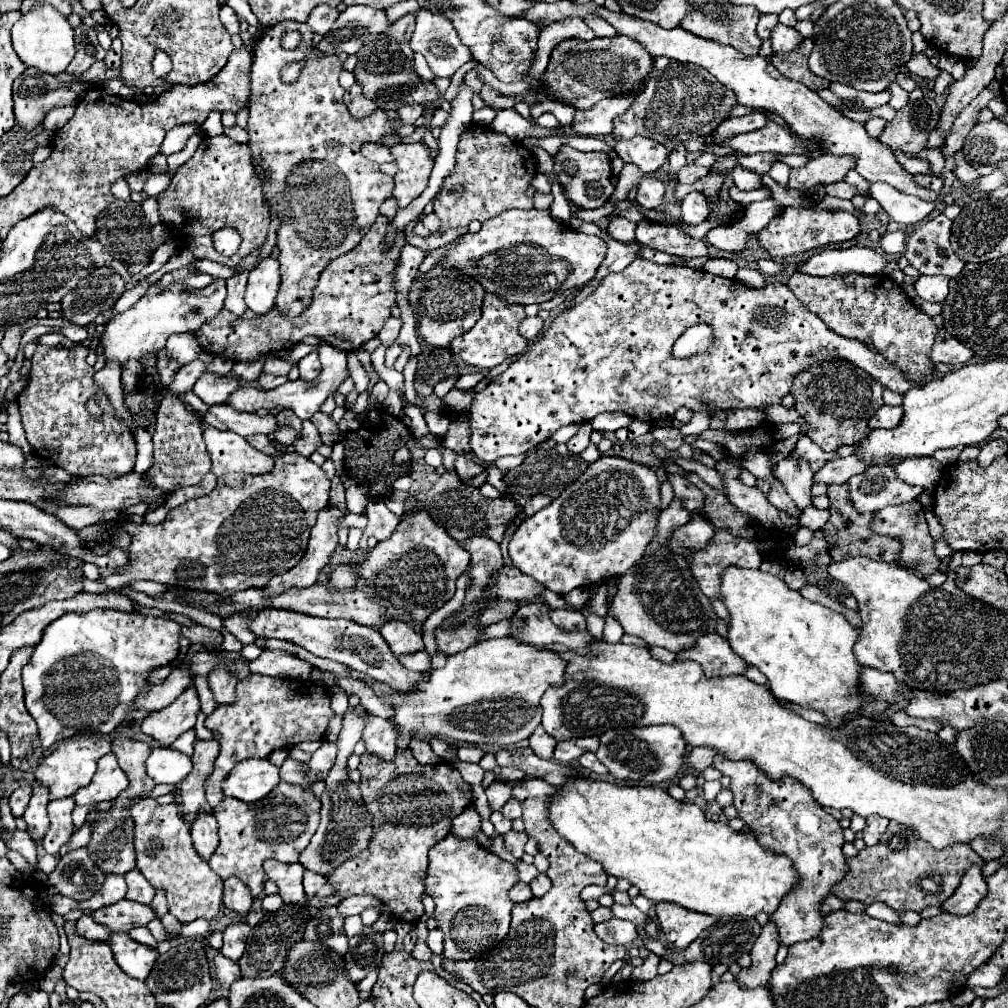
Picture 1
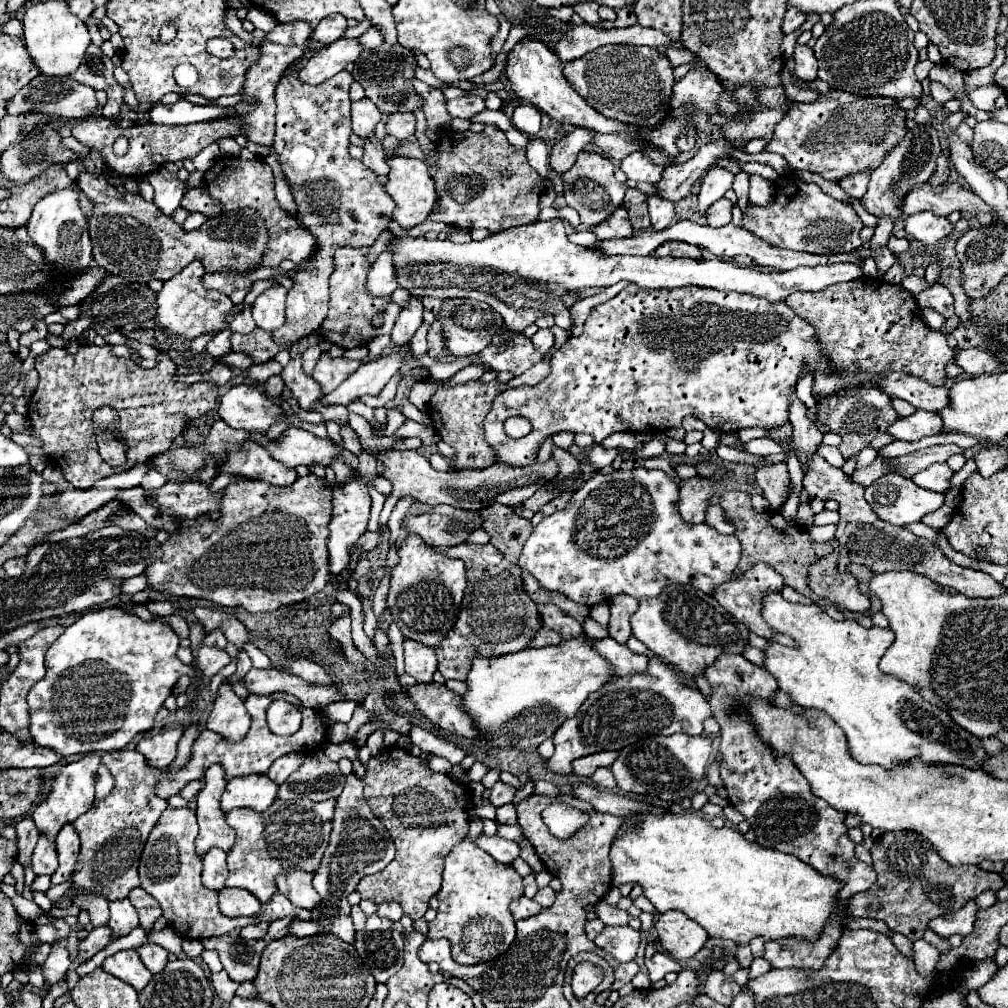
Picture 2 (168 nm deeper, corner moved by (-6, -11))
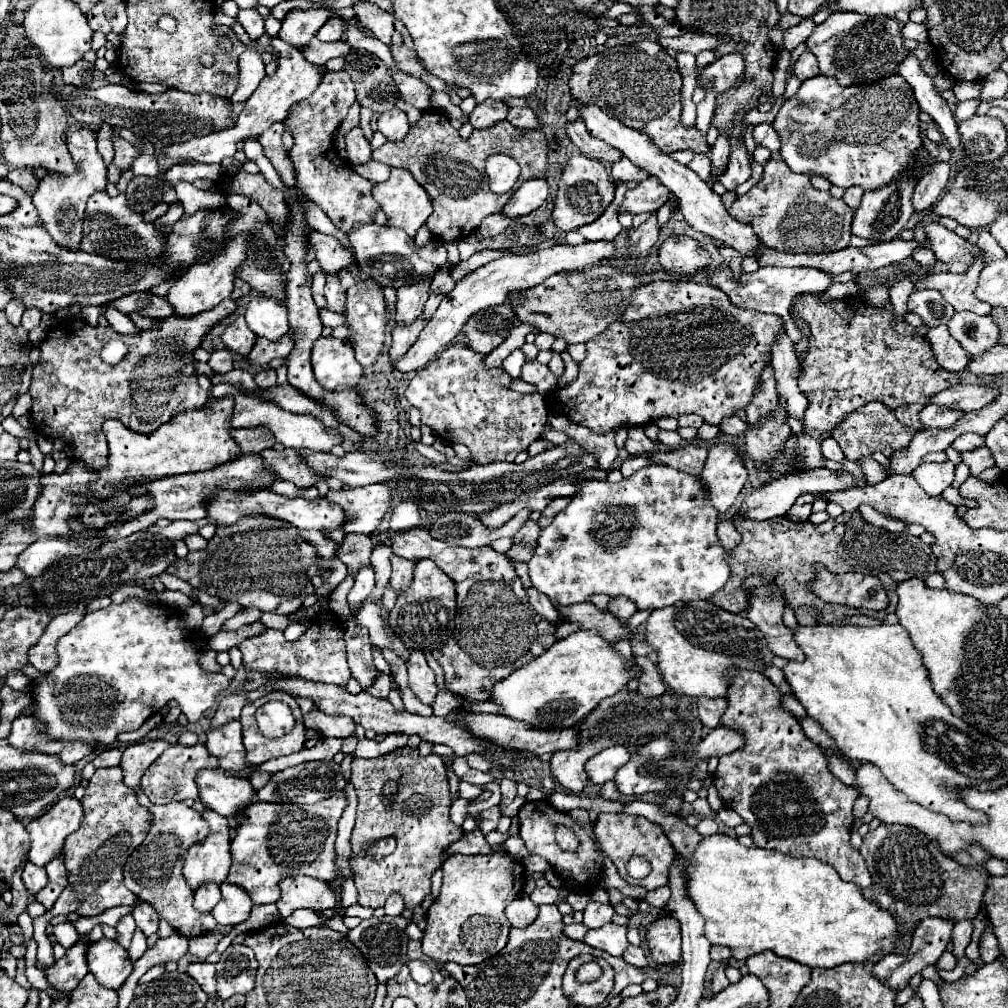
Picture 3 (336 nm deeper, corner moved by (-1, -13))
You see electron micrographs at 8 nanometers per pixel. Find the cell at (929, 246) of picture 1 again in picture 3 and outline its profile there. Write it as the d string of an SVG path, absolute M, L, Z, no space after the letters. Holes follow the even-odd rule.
M955 312L949 320L949 332L969 356L979 356L999 342L999 328L993 318L973 312Z

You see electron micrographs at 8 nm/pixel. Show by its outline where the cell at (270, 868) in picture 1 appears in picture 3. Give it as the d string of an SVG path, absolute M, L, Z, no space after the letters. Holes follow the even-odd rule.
M291 876L283 878L279 882L279 888L281 898L275 902L275 906L279 908L279 914L283 918L299 908L309 908L315 912L335 908L335 896L331 894L323 880L311 876Z

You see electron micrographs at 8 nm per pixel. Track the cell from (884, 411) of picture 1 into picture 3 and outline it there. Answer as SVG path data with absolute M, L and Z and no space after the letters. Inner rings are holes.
M927 404L921 412L921 430L931 430L931 428L949 428L953 422L957 422L963 414L959 414L957 410L947 410L945 406L935 406L935 404Z

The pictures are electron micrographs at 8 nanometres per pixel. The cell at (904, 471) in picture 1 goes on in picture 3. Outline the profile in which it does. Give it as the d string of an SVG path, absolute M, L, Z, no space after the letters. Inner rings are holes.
M949 460L943 464L921 464L913 470L913 478L929 496L939 496L953 482L953 474L955 466Z

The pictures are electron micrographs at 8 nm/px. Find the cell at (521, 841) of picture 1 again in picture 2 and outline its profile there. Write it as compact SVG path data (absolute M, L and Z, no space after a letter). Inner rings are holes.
M482 834L480 838L476 838L474 844L478 848L482 848L484 852L488 852L492 858L496 858L502 864L512 864L520 854L520 848L518 848L516 842L504 840L500 836L484 836Z

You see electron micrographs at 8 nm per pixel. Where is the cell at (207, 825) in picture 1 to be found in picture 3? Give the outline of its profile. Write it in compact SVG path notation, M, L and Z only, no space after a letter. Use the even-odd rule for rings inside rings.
M207 882L195 890L195 908L201 912L211 912L215 904L219 902L219 884L217 882Z

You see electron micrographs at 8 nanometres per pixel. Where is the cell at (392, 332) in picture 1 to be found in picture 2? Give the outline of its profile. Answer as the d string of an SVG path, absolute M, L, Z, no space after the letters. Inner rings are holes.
M412 296L408 306L402 308L402 312L398 314L398 320L394 324L394 330L392 330L392 342L396 346L406 346L414 332L420 328L420 324L424 322L422 318L422 312L424 312L424 306L422 306L422 300Z

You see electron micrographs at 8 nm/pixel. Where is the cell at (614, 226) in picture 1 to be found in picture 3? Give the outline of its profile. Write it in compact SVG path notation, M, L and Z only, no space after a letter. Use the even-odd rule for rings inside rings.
M617 186L611 206L607 206L607 210L595 222L581 226L579 234L583 234L587 240L615 240L615 236L623 230L617 220L617 214L619 214L617 210L625 200L625 192L627 192L625 186Z

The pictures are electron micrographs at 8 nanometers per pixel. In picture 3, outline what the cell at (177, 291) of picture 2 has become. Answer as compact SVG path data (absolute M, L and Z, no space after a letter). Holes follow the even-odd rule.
M237 236L233 238L233 242L229 242L229 246L225 248L223 254L219 254L217 258L213 258L213 262L207 264L193 264L185 274L181 274L169 288L165 300L173 306L173 314L179 318L193 318L201 312L207 312L211 308L215 308L217 304L221 304L223 300L229 298L231 290L233 290L233 272L239 264L243 264L245 258L245 242L247 236Z

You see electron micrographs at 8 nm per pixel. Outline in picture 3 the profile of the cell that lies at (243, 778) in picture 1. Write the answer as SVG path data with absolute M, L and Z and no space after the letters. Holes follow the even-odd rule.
M205 770L197 778L199 798L205 808L231 818L255 802L255 790L247 778L225 776L221 770Z

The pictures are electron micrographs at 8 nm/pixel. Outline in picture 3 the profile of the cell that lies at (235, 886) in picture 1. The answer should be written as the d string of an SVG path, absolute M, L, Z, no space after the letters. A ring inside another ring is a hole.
M229 882L221 884L221 900L213 908L213 916L221 926L235 926L239 922L245 922L249 918L249 912L253 908L253 902L249 894Z

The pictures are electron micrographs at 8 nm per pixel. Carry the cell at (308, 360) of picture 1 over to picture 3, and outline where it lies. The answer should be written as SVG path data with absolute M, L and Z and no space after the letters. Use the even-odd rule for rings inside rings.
M319 338L311 352L311 364L315 380L329 392L357 386L363 374L351 344L337 338Z

